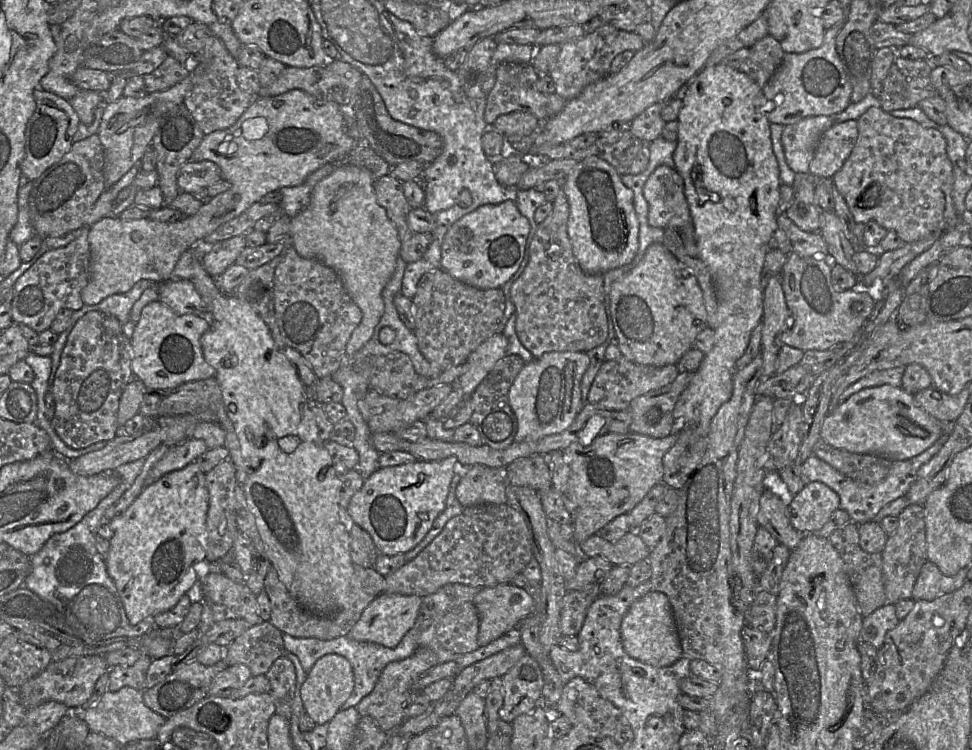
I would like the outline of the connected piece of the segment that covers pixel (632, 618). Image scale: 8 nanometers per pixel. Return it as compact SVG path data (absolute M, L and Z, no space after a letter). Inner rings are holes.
M650 591L636 600L621 623L621 642L625 652L632 658L654 667L674 664L682 655L682 648L667 596Z

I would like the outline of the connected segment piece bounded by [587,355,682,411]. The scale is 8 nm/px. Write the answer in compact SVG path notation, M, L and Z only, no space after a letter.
M623 355L616 360L606 360L592 382L587 396L587 403L601 410L626 410L636 397L663 388L673 382L681 370L679 363L662 367L641 365L628 360Z

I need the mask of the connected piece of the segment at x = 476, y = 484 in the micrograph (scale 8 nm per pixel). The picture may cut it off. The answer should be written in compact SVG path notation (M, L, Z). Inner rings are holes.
M482 465L467 468L460 477L455 493L464 507L485 504L505 504L507 481L503 469Z

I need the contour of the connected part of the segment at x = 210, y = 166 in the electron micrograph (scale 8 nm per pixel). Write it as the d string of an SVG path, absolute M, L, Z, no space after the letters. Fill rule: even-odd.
M189 160L180 168L177 175L177 184L181 192L190 194L208 188L220 180L222 174L219 166L208 160Z

